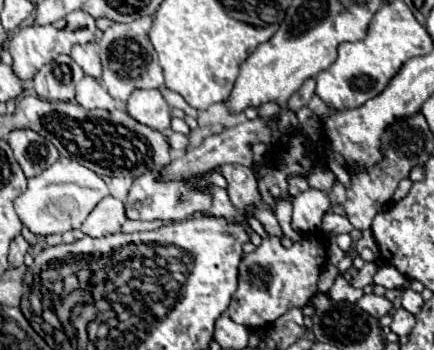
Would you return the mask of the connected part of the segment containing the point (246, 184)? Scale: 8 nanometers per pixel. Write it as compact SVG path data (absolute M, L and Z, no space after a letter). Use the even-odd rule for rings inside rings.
M222 164L214 170L208 170L206 176L210 176L212 172L220 172L230 182L230 200L240 212L254 214L268 232L282 238L284 246L292 246L292 240L282 234L280 224L274 216L274 210L262 202L260 192L258 192L258 182L256 182L252 168L238 166L238 164Z

